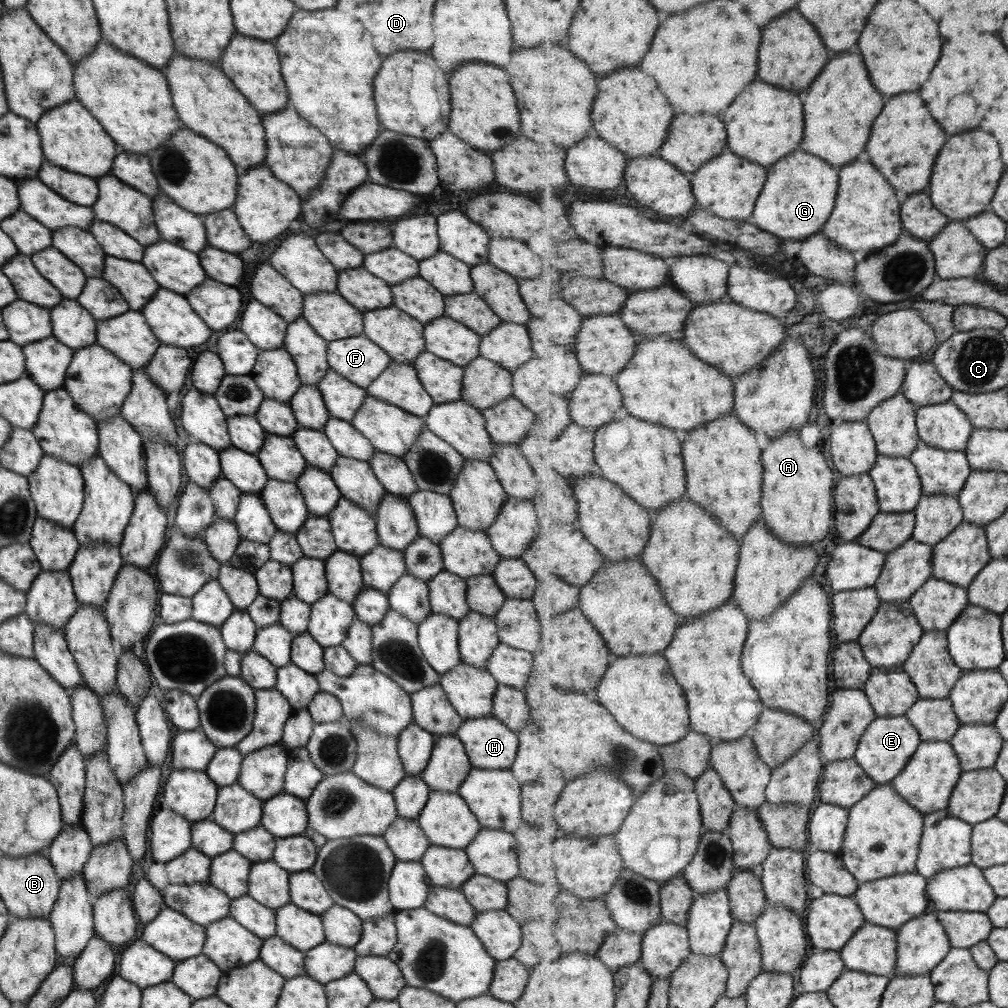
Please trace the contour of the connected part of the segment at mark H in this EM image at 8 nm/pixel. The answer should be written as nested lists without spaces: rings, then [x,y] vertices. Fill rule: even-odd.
[[[496,718],[462,721],[453,735],[461,741],[472,768],[503,770],[514,761],[517,735]]]

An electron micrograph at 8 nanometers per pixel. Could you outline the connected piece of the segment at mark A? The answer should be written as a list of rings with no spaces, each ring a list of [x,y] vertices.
[[[789,431],[770,440],[767,448],[762,454],[764,463],[764,488],[763,500],[763,521],[769,522],[769,528],[772,533],[776,534],[781,540],[787,543],[798,544],[798,546],[809,546],[821,542],[831,528],[831,514],[833,514],[833,497],[835,480],[833,480],[833,470],[829,468],[823,452],[819,450],[816,444],[811,449],[805,448],[801,442],[799,431]]]

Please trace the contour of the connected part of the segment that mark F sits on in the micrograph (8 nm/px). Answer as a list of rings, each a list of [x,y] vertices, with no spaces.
[[[361,334],[327,343],[326,362],[335,374],[366,389],[387,368],[391,359]]]

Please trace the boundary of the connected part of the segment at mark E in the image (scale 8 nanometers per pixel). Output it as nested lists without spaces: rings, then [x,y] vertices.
[[[906,716],[877,717],[869,725],[854,758],[865,769],[865,773],[878,784],[890,783],[904,773],[904,768],[912,760],[923,739],[920,730]]]

